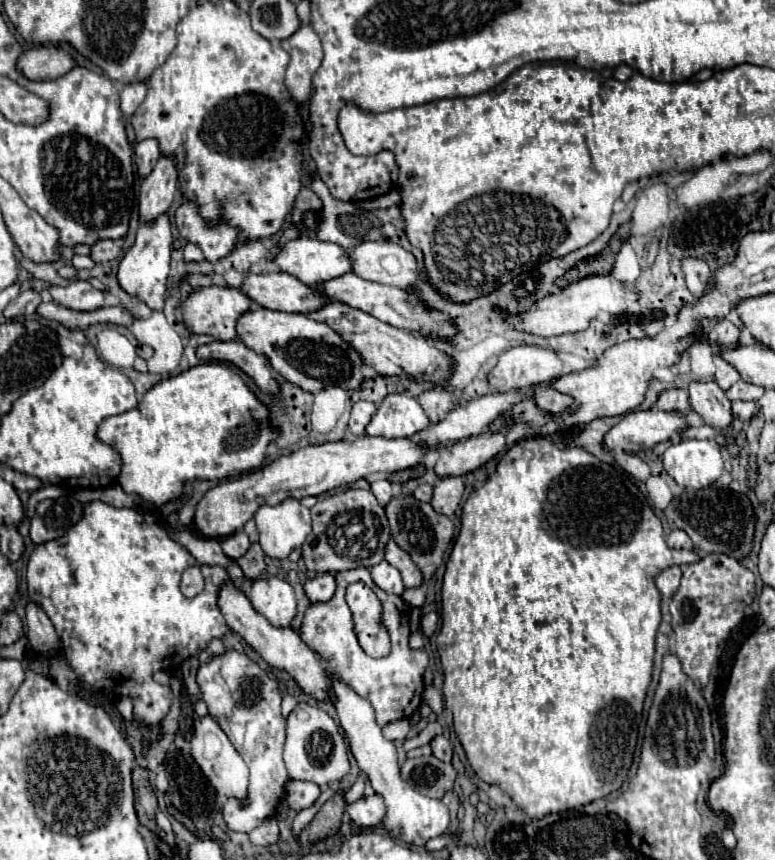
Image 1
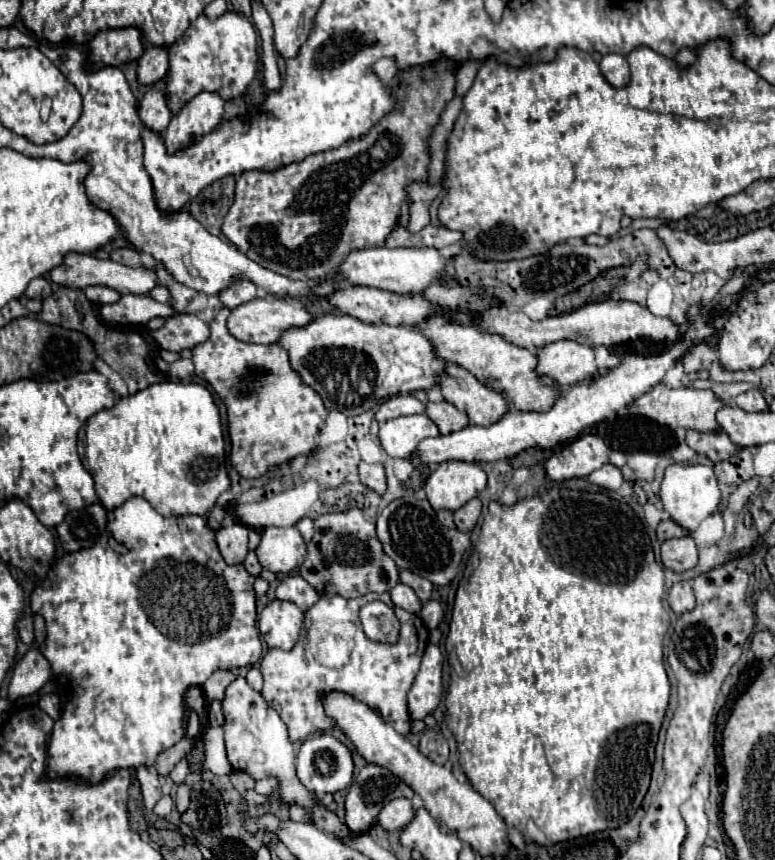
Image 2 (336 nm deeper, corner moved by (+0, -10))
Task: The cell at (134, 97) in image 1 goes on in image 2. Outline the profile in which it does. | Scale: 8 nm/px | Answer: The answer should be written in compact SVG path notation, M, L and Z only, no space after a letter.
M154 47L154 49L146 49L142 53L142 57L138 59L138 81L142 85L154 85L158 83L158 79L162 79L168 71L168 51Z

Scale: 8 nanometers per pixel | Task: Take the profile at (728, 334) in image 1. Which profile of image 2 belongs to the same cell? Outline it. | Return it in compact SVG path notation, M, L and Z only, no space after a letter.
M706 343L702 345L696 345L682 361L686 373L696 373L696 371L704 371L708 369L716 359L716 349L714 347L708 347Z

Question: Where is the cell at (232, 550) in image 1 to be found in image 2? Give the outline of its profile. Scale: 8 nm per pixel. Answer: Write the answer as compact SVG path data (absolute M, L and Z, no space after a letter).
M242 523L224 525L216 531L216 543L226 563L238 565L248 553L248 529Z

